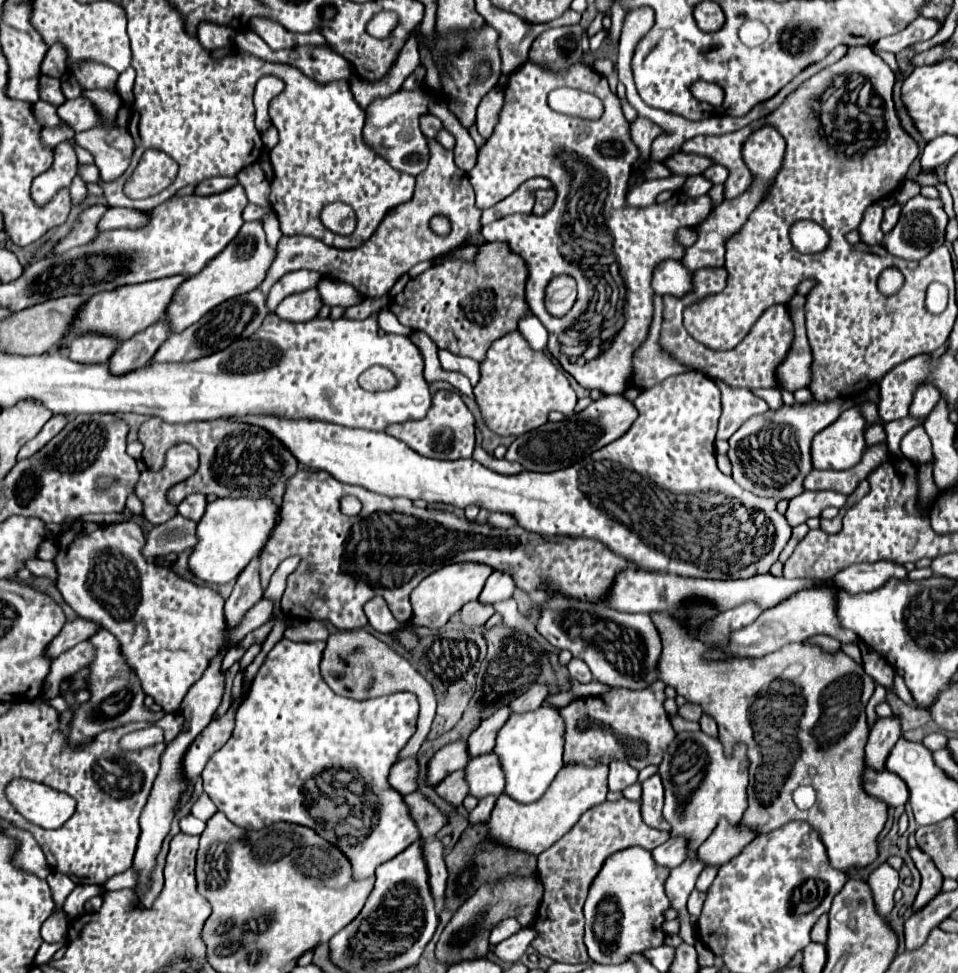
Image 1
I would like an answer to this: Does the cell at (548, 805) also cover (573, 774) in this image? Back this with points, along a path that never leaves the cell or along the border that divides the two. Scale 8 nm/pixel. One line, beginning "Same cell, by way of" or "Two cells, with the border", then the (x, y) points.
Same cell, by way of (557, 789)

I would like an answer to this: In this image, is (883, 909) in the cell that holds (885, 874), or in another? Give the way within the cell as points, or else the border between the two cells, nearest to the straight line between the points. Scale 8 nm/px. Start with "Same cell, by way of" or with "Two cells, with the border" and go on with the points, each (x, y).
Same cell, by way of (885, 892)

